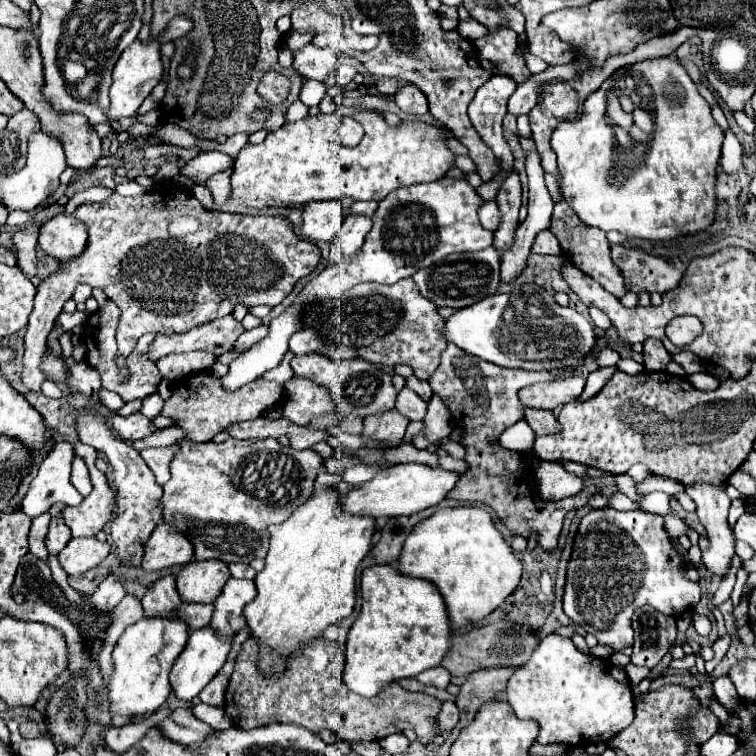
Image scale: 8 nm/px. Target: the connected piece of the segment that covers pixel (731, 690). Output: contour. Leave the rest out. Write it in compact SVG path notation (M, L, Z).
M718 676L718 678L714 678L714 680L712 680L712 686L714 686L714 696L716 696L716 700L718 700L724 708L728 708L728 710L738 708L740 696L736 694L736 688L734 688L730 676Z

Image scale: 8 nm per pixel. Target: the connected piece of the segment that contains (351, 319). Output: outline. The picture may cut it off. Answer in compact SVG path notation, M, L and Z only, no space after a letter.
M404 278L392 286L362 282L350 288L342 298L308 304L300 314L300 330L290 336L290 352L296 356L314 352L334 362L362 358L378 368L408 364L414 368L416 378L430 380L446 348L442 324L446 322L438 314L438 308L420 296L412 278Z

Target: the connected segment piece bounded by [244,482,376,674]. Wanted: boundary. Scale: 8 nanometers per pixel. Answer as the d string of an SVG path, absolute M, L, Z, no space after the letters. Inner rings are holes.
M340 482L334 488L318 488L314 496L294 510L294 514L282 522L272 524L270 530L270 550L266 556L266 566L256 576L258 596L244 608L246 622L254 638L260 640L260 670L266 674L280 672L284 668L286 656L300 648L304 642L318 638L330 624L340 622L350 616L356 602L356 568L372 548L374 518L354 516L342 510L342 496L352 490L352 484Z

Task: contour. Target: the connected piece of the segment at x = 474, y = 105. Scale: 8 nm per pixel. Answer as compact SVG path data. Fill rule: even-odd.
M498 74L498 76L492 76L486 84L482 84L474 96L474 100L470 102L470 108L468 108L468 116L476 128L476 132L480 134L480 138L484 140L484 144L488 144L498 160L498 176L494 176L494 180L490 182L484 182L476 192L484 198L484 200L496 200L498 196L498 188L502 188L502 180L506 178L506 172L512 172L512 162L514 162L514 156L510 152L510 146L508 142L504 140L504 134L502 134L502 118L506 116L506 102L508 98L514 94L516 90L516 82L510 78L510 76L504 76L504 74Z

